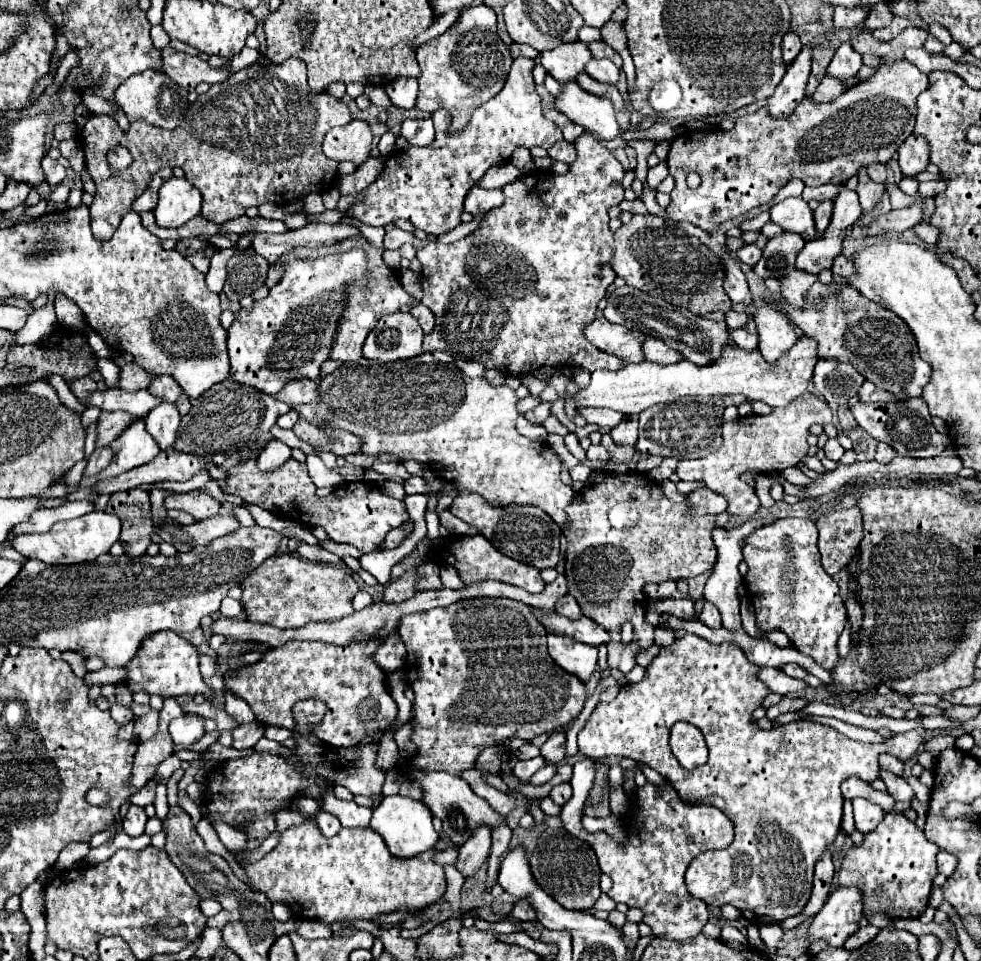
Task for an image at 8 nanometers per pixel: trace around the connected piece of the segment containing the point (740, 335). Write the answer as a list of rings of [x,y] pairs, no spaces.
[[[729,329],[729,337],[745,351],[753,351],[757,349],[757,335],[747,333],[745,329]]]

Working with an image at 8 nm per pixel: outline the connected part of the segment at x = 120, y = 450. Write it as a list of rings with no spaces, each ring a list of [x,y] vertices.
[[[135,419],[135,423],[131,423],[131,427],[127,427],[127,431],[123,431],[111,443],[111,449],[113,449],[113,459],[109,467],[95,477],[83,477],[81,487],[91,487],[91,483],[99,479],[109,479],[125,471],[131,471],[139,465],[145,465],[161,451],[155,439],[145,431],[143,419]]]

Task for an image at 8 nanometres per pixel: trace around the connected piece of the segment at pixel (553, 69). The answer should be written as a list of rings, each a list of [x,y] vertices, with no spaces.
[[[573,41],[573,43],[563,43],[553,51],[545,51],[539,57],[539,63],[551,73],[559,83],[575,79],[591,59],[591,51],[587,43],[583,41]]]

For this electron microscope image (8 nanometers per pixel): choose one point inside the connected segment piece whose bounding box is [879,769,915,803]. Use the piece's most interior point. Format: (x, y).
(897, 787)

